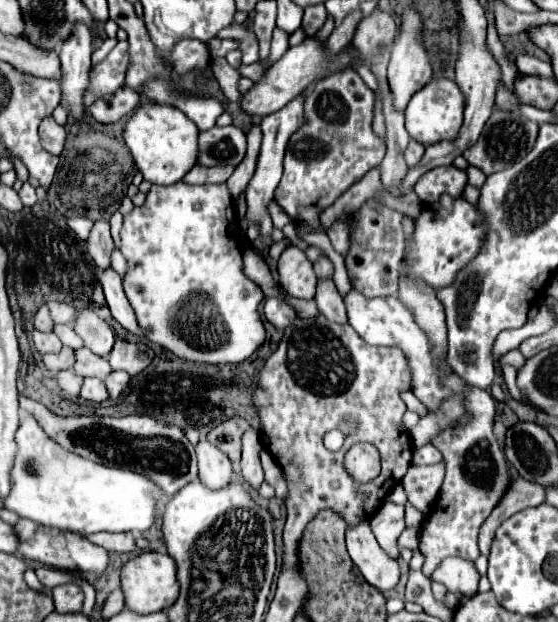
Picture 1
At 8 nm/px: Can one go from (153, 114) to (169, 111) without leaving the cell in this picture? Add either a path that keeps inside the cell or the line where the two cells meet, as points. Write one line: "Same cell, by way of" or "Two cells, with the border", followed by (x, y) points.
Same cell, by way of (161, 114)

